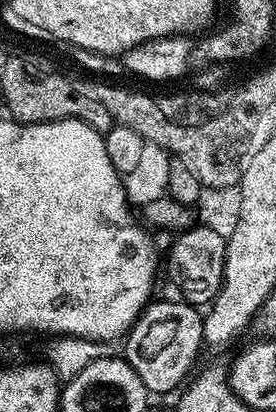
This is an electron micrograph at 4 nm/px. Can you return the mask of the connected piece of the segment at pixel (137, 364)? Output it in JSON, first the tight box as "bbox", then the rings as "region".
{"bbox":[124,300,204,393],"region":[[[174,300],[151,303],[125,337],[124,358],[132,370],[136,370],[140,382],[144,382],[147,393],[177,389],[191,375],[194,359],[204,345],[203,313],[198,313],[199,309],[189,302],[181,303],[177,304]]]}

